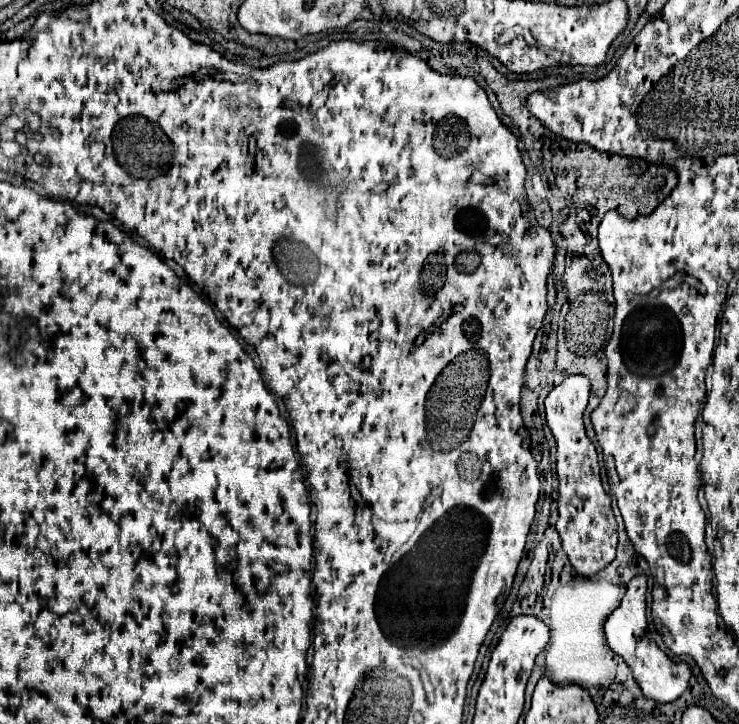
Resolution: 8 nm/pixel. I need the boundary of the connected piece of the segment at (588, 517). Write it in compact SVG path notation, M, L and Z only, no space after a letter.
M581 374L567 376L555 386L545 398L545 420L557 442L557 478L559 478L559 500L557 500L557 532L563 542L563 550L569 562L581 576L593 576L615 560L618 544L617 522L611 510L611 498L601 486L599 460L593 442L585 434L583 412L589 400L591 382Z

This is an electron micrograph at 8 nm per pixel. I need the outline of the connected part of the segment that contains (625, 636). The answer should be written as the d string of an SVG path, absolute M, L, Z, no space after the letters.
M635 576L627 584L627 592L623 596L621 606L607 618L605 634L611 650L619 654L627 666L631 668L637 684L641 686L643 694L657 702L673 702L677 700L689 684L691 668L687 662L673 662L653 640L647 636L647 614L645 614L645 596L647 596L647 576Z

